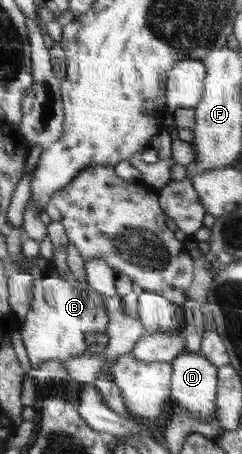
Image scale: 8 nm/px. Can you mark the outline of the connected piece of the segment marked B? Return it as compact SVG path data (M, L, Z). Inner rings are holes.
M57 271L45 272L42 278L33 282L32 301L30 309L19 326L22 341L29 357L31 367L36 369L48 359L73 358L86 348L84 335L86 333L105 333L109 324L109 315L105 308L105 299L99 291L90 286L74 286Z

